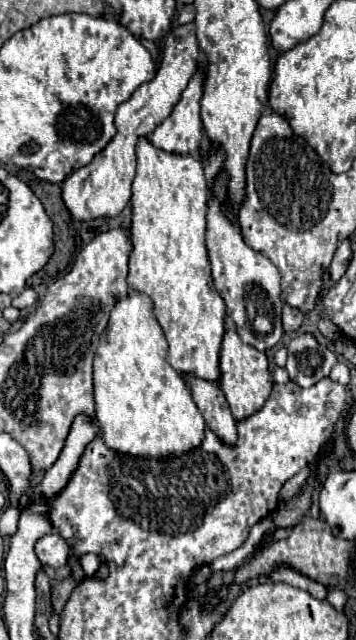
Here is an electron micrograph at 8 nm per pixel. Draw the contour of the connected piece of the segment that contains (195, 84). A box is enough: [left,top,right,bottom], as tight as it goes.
[148,71,206,155]

